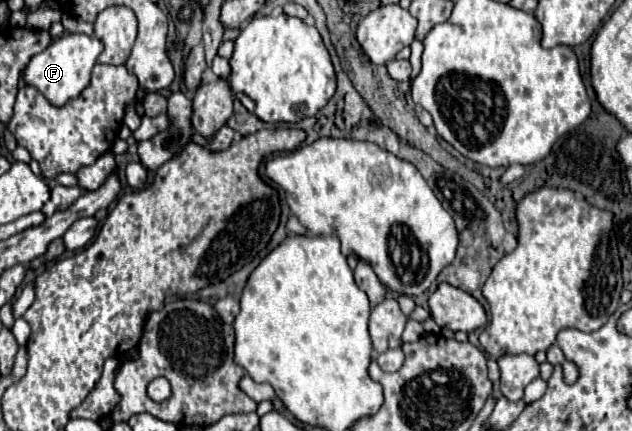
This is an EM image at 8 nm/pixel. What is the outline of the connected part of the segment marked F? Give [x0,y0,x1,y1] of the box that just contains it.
[22,33,104,107]

